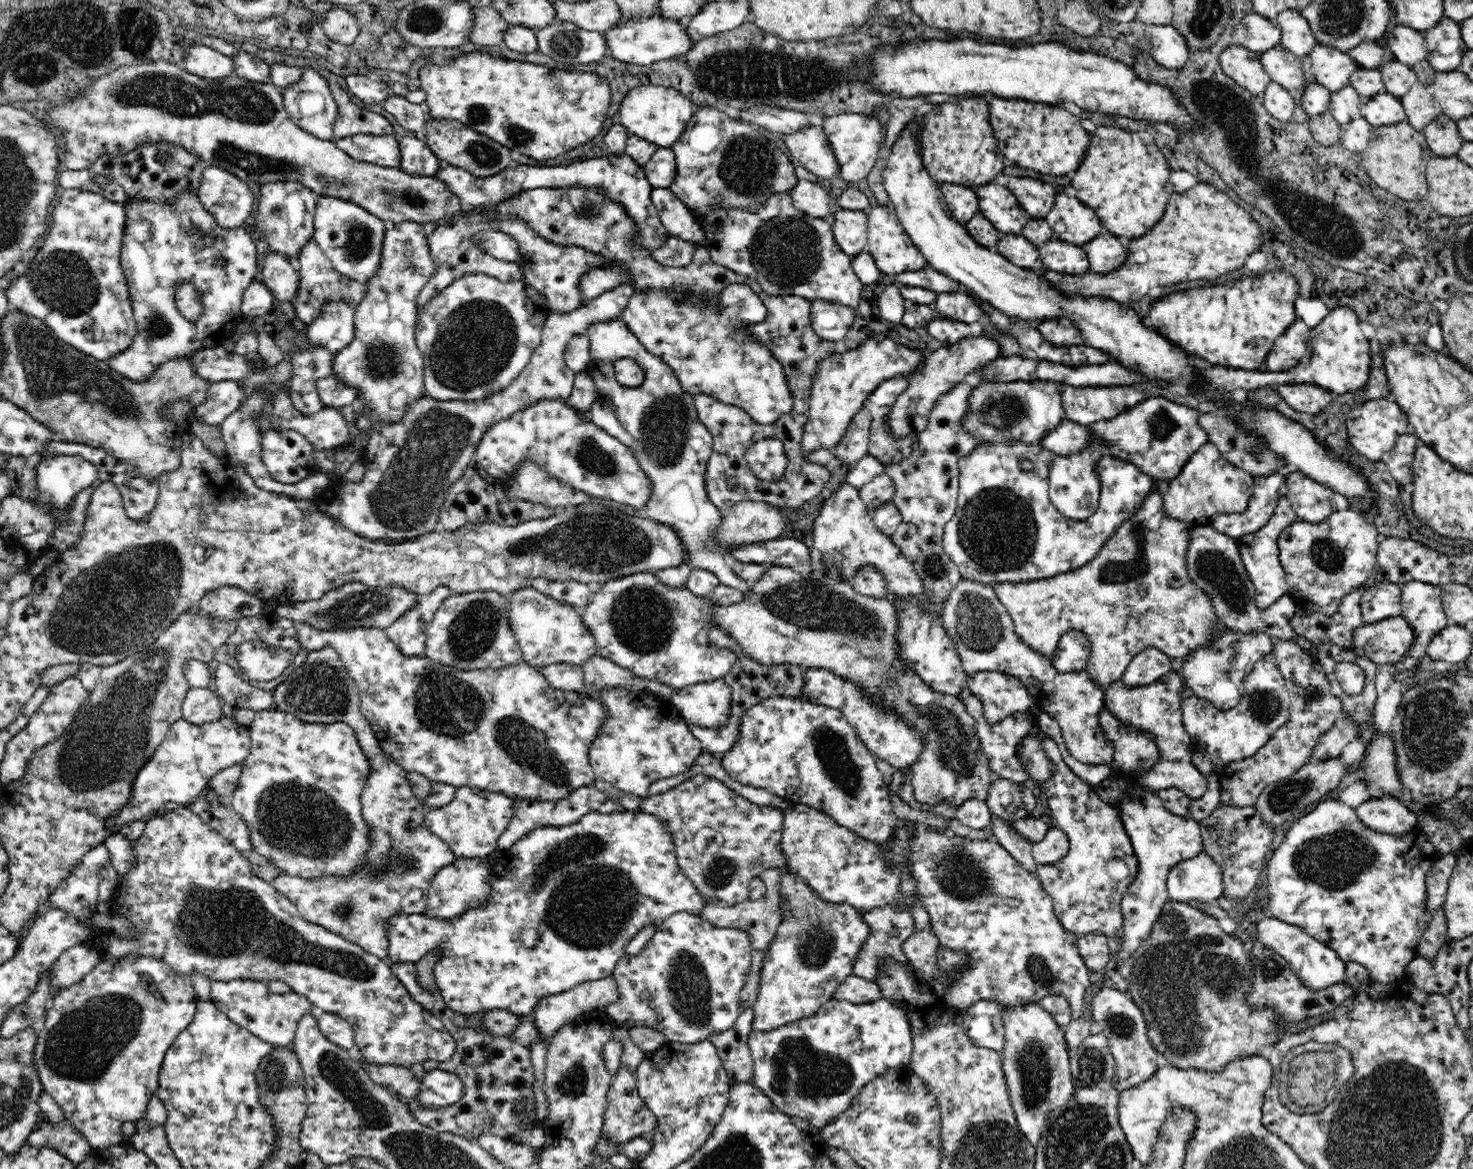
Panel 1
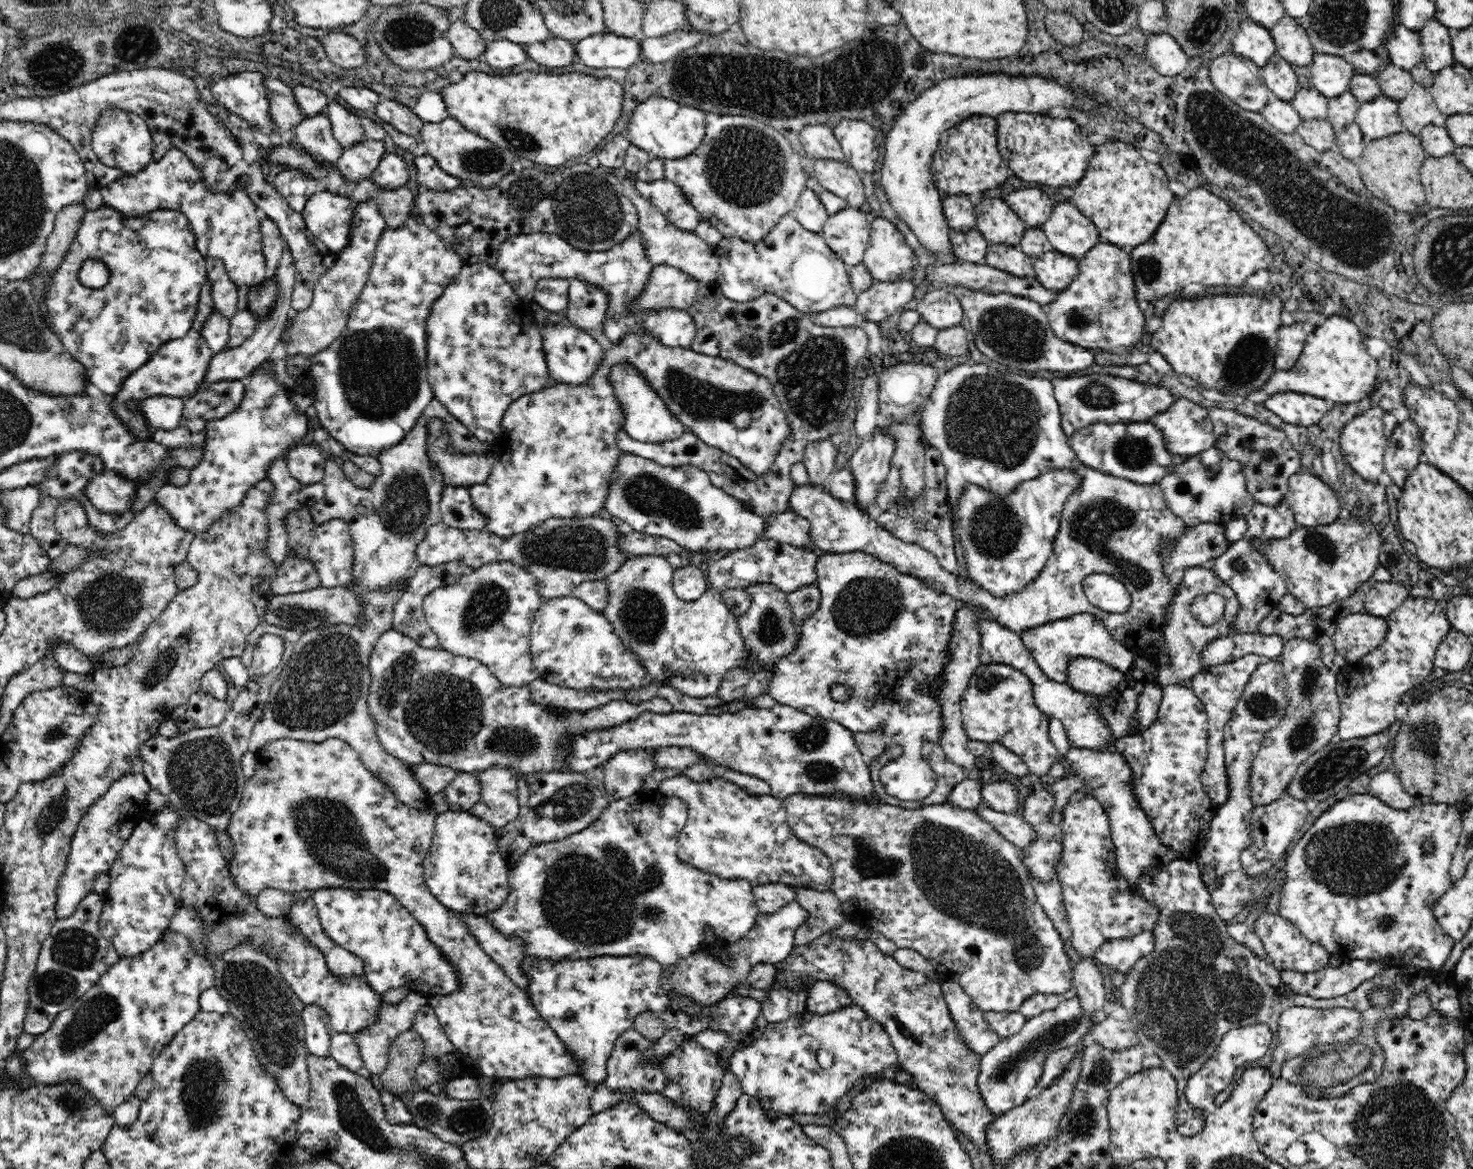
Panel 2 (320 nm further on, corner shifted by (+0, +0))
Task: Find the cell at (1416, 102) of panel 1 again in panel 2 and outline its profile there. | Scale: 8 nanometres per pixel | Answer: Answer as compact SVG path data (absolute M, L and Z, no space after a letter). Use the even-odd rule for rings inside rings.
M1416 84L1398 104L1398 115L1403 128L1413 135L1418 136L1421 130L1429 125L1445 127L1447 117L1442 114L1433 97L1421 85Z

